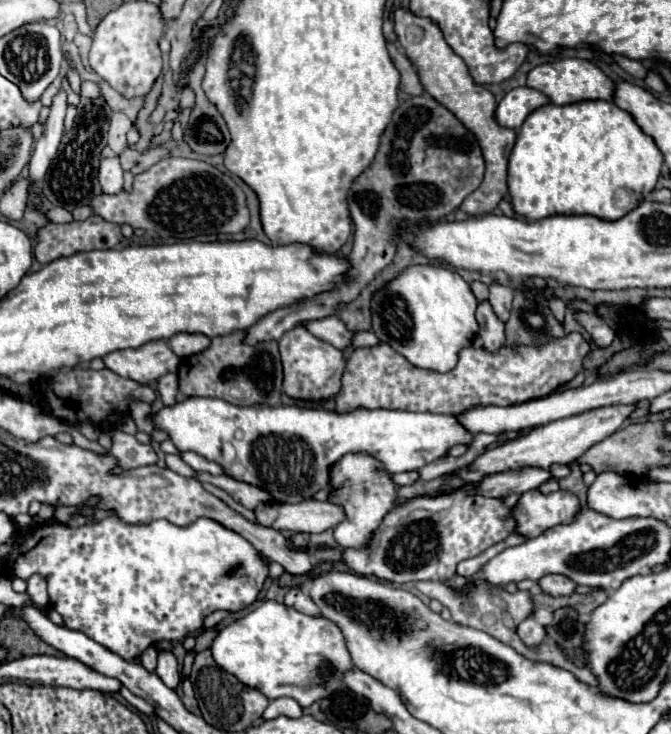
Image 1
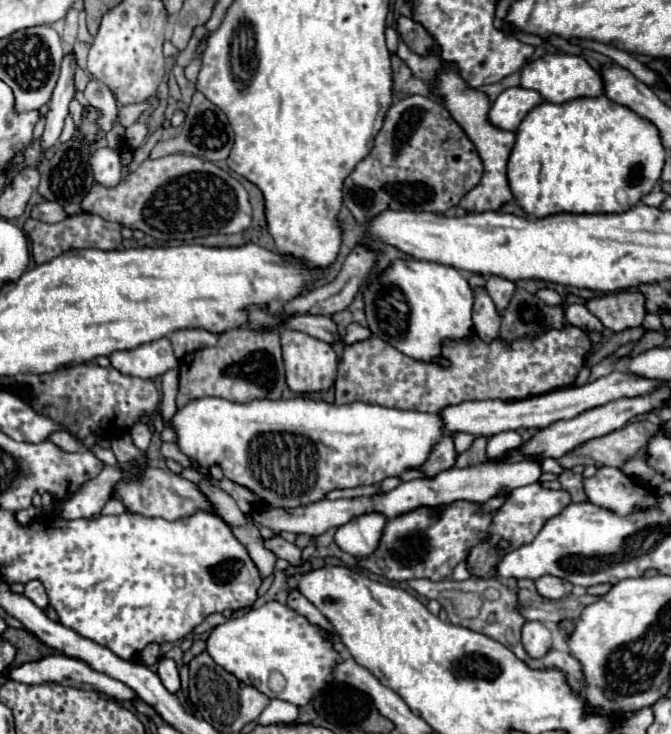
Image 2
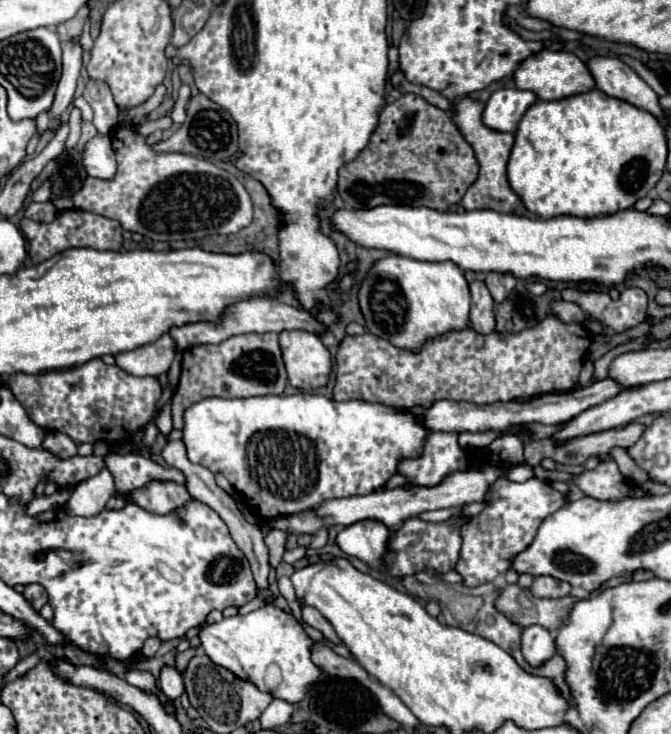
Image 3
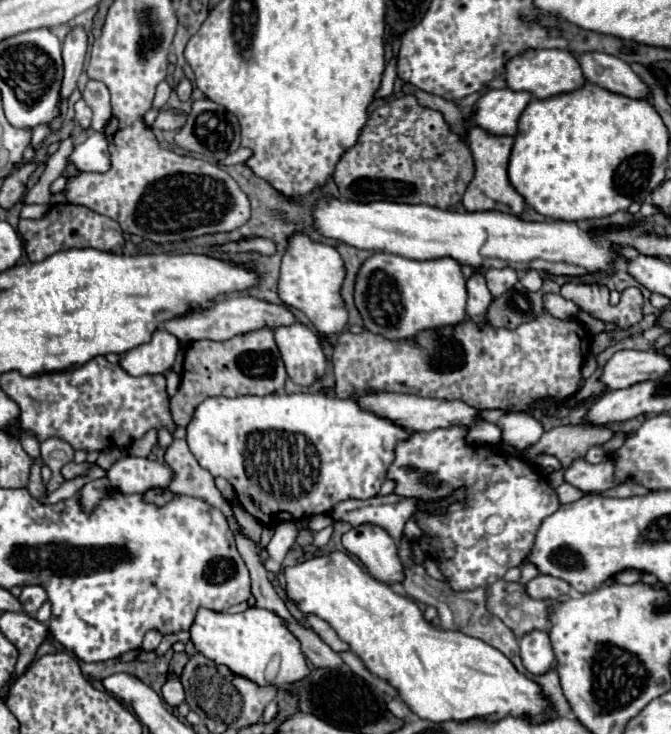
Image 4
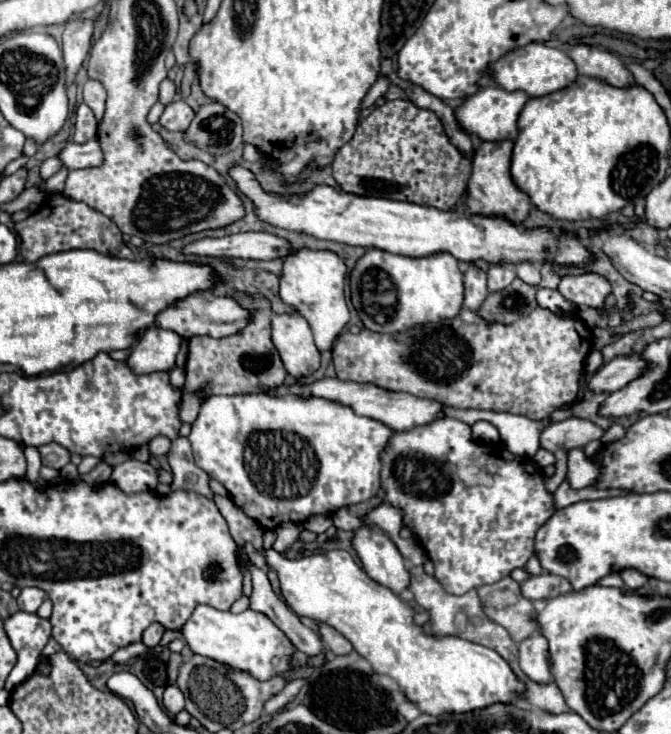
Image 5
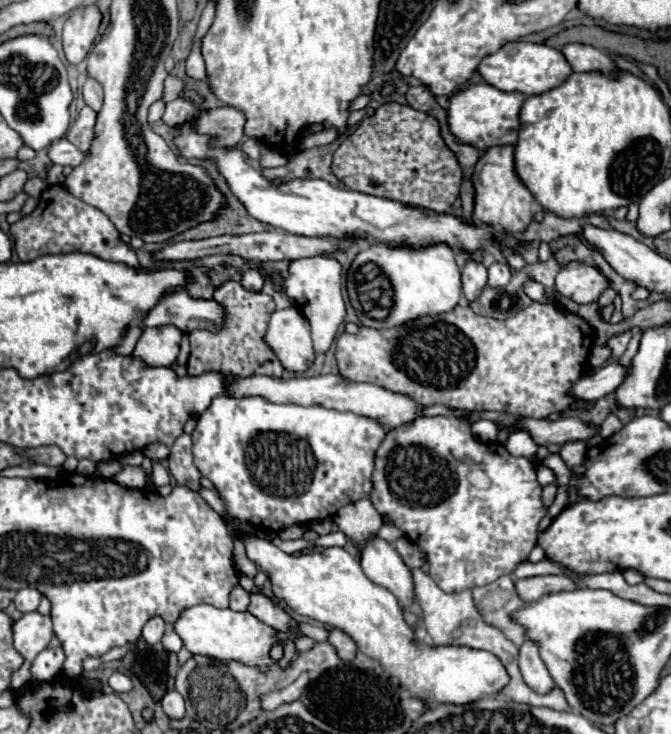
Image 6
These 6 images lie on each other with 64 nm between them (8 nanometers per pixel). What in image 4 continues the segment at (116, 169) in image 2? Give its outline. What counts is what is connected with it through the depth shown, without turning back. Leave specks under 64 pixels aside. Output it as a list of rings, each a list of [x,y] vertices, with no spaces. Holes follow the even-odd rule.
[[[90,132],[82,144],[74,146],[74,152],[68,156],[68,162],[82,172],[106,172],[110,168],[110,158],[104,134]]]

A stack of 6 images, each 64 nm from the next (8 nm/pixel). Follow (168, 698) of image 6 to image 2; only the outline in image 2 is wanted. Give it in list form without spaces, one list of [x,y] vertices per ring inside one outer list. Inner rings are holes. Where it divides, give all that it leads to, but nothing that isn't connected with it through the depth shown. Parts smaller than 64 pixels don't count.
[[[162,658],[158,664],[158,676],[160,676],[160,680],[168,692],[176,694],[180,690],[180,676],[178,676],[178,668],[176,668],[174,660]]]

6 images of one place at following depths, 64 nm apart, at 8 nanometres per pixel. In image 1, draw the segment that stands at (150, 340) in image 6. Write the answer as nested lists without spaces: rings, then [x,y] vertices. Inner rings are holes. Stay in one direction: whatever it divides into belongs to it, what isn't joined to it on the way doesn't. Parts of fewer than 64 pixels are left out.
[[[166,340],[148,342],[136,350],[118,350],[104,356],[106,368],[122,378],[148,384],[158,380],[162,374],[178,370],[178,356],[168,348]]]

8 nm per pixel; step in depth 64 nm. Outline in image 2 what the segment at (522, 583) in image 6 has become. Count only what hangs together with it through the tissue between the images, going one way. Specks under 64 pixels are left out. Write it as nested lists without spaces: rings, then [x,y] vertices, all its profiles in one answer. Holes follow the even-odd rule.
[[[542,576],[540,580],[536,580],[536,590],[540,596],[544,598],[564,598],[572,592],[572,584],[568,584],[566,580],[560,580],[556,576]]]

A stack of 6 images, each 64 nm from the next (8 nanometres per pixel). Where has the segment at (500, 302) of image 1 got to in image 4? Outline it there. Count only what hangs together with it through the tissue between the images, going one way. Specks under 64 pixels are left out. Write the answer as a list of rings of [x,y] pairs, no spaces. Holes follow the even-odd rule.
[[[490,268],[486,270],[486,282],[488,282],[488,290],[492,292],[492,296],[500,296],[502,292],[506,292],[518,282],[518,272],[512,268],[502,268],[502,270]]]

